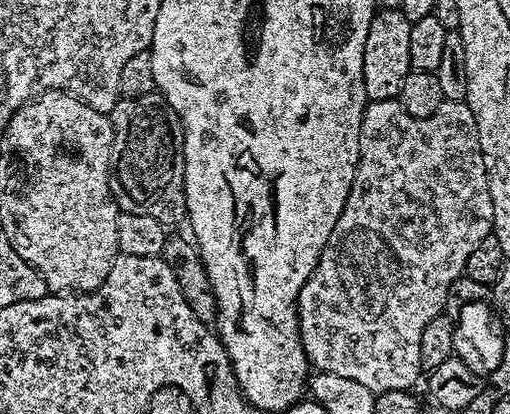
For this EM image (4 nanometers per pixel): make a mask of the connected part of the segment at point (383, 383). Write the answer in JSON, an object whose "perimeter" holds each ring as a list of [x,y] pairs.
{"perimeter":[[[397,98],[367,101],[360,124],[358,167],[356,176],[352,180],[352,188],[348,192],[348,200],[344,204],[344,212],[340,212],[340,220],[336,220],[332,228],[332,236],[328,236],[328,244],[324,244],[324,252],[320,256],[317,268],[298,293],[296,330],[302,339],[302,347],[306,350],[307,358],[319,371],[336,376],[348,376],[348,380],[356,380],[356,384],[364,384],[364,388],[368,388],[376,396],[393,390],[413,391],[418,377],[423,377],[424,374],[420,364],[420,336],[424,328],[428,328],[430,321],[446,310],[448,288],[452,288],[457,278],[463,277],[468,256],[472,256],[480,240],[491,237],[493,229],[492,192],[488,184],[484,156],[480,152],[480,140],[476,132],[476,120],[472,116],[472,108],[465,102],[444,100],[440,108],[432,112],[432,116],[417,118],[406,111]]]}

